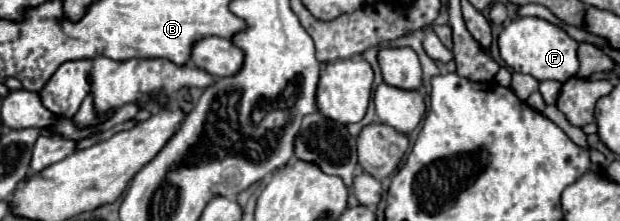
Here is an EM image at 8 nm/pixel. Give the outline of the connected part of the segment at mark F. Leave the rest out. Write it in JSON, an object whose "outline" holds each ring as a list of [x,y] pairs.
{"outline":[[[538,17],[514,19],[502,29],[498,37],[498,49],[500,49],[500,57],[504,59],[504,63],[516,73],[532,75],[536,81],[552,79],[552,81],[564,83],[570,77],[574,77],[578,71],[576,47],[578,43],[572,37],[568,37],[566,31]]]}

